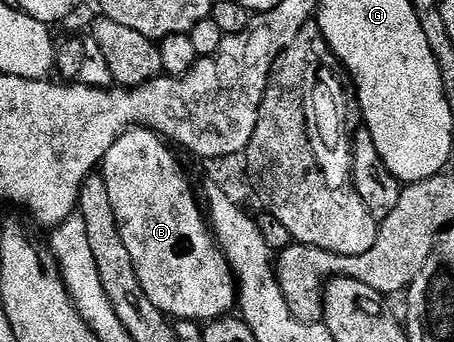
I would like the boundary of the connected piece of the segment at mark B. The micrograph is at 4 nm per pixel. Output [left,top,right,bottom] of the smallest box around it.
[102,128,237,322]

